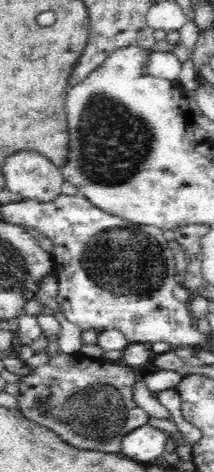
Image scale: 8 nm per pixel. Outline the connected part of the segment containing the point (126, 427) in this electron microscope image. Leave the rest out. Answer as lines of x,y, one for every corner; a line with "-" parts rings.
58,352
54,357
46,357
42,365
27,365
26,373
18,373
17,409
30,421
55,431
66,443
75,448
102,453
121,451
121,439
133,429
148,424
149,415
134,401
133,387
139,379
132,368
107,362
104,359
92,359
80,352
65,354

